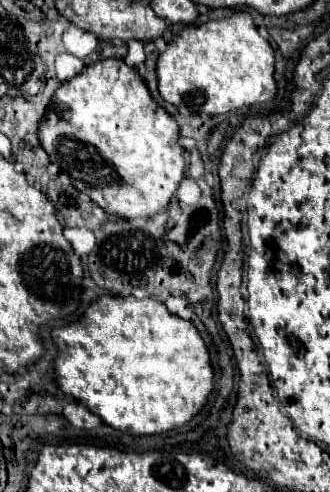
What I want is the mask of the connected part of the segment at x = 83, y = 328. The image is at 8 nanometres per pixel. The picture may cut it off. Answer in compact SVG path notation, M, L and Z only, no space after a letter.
M102 296L84 312L80 322L52 330L52 338L60 350L54 366L62 392L82 400L108 426L134 436L164 434L188 424L206 406L214 390L210 352L196 326L170 314L162 302L152 298Z

